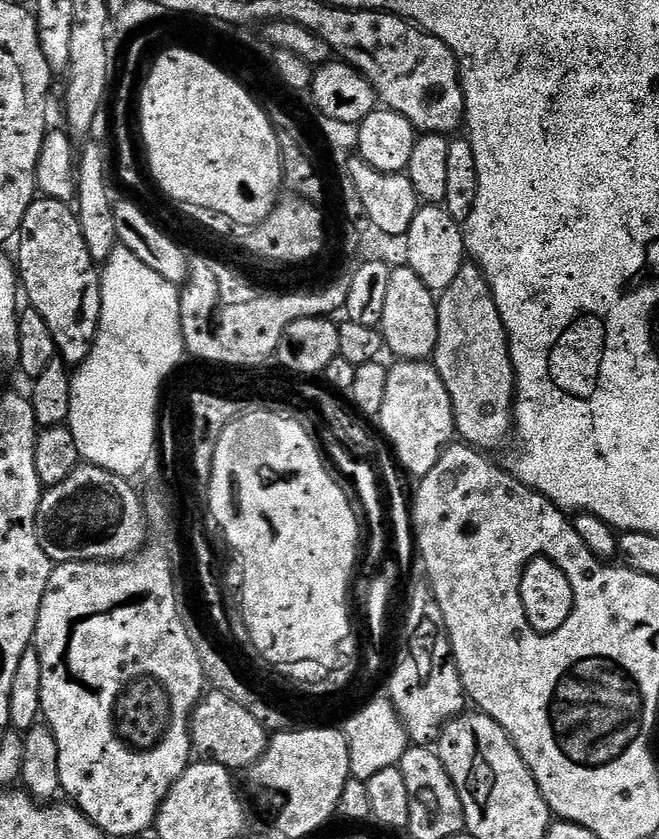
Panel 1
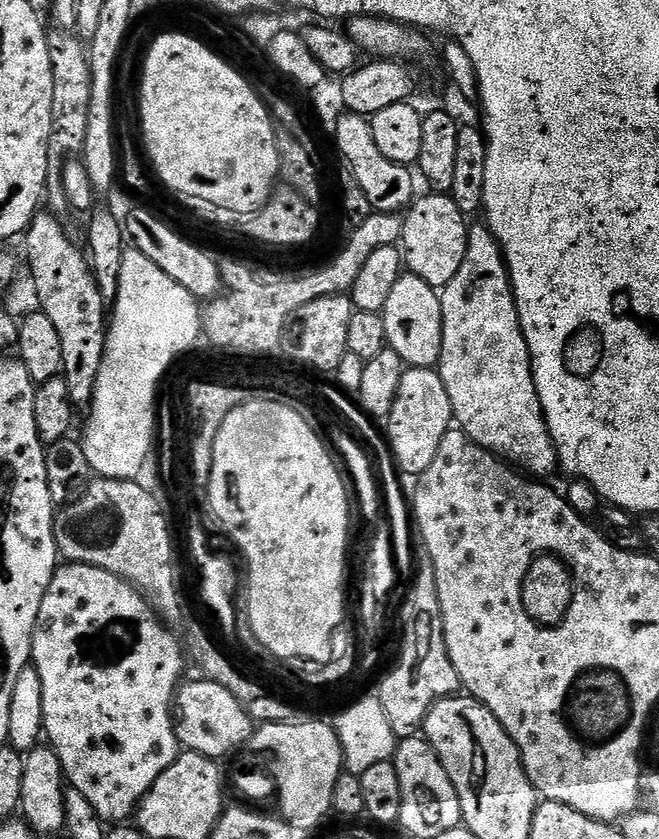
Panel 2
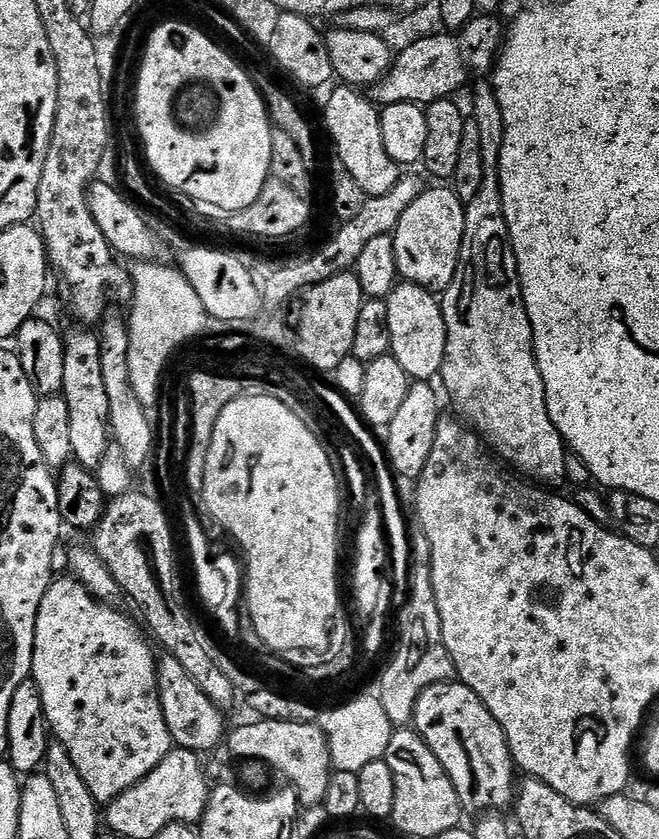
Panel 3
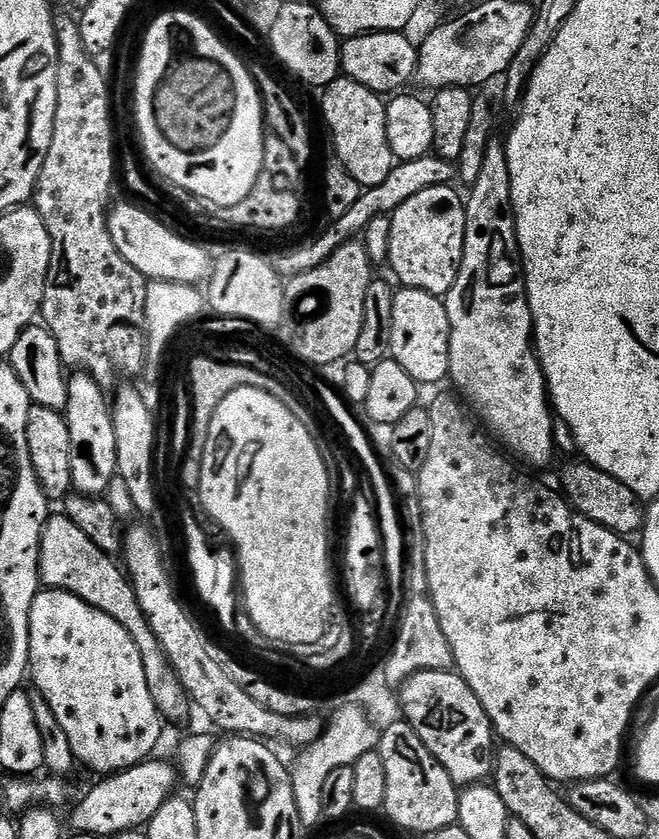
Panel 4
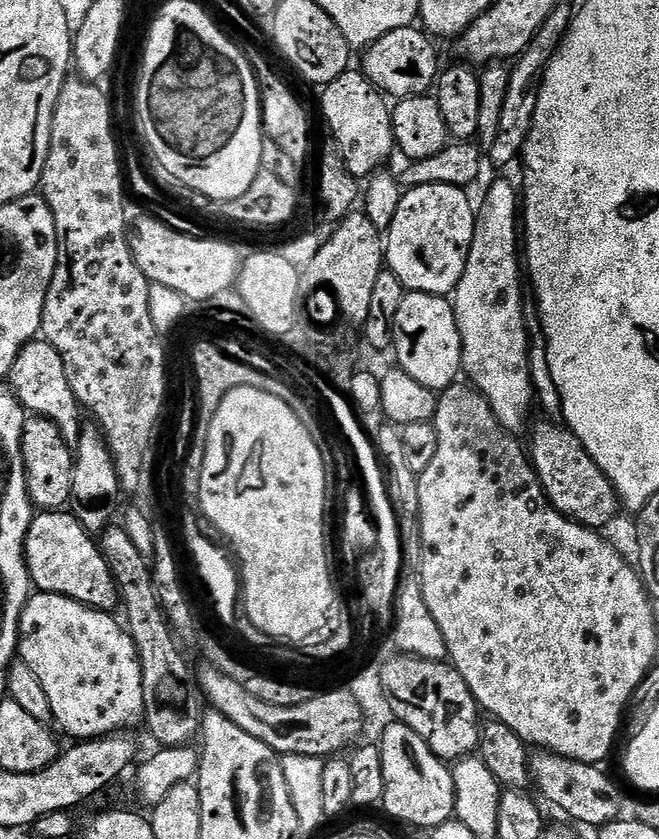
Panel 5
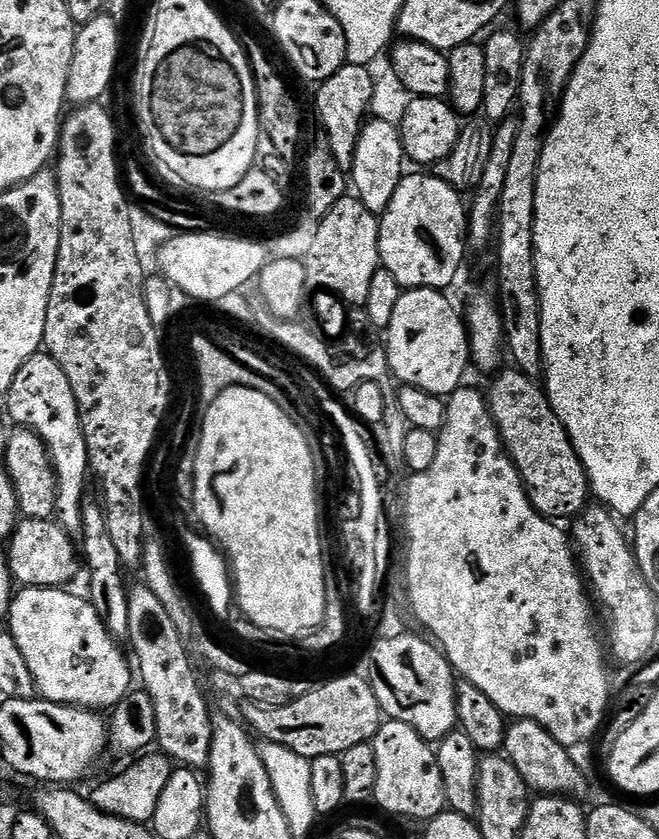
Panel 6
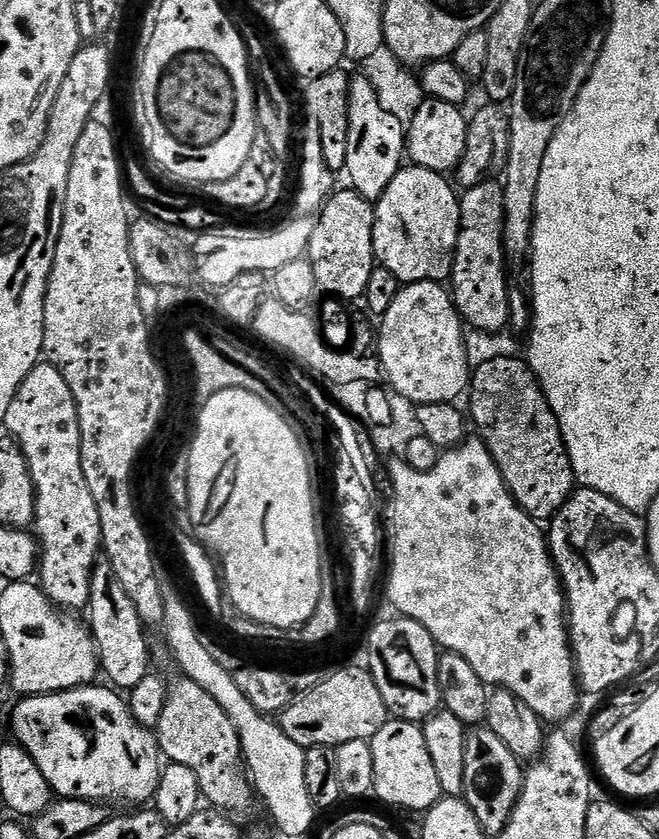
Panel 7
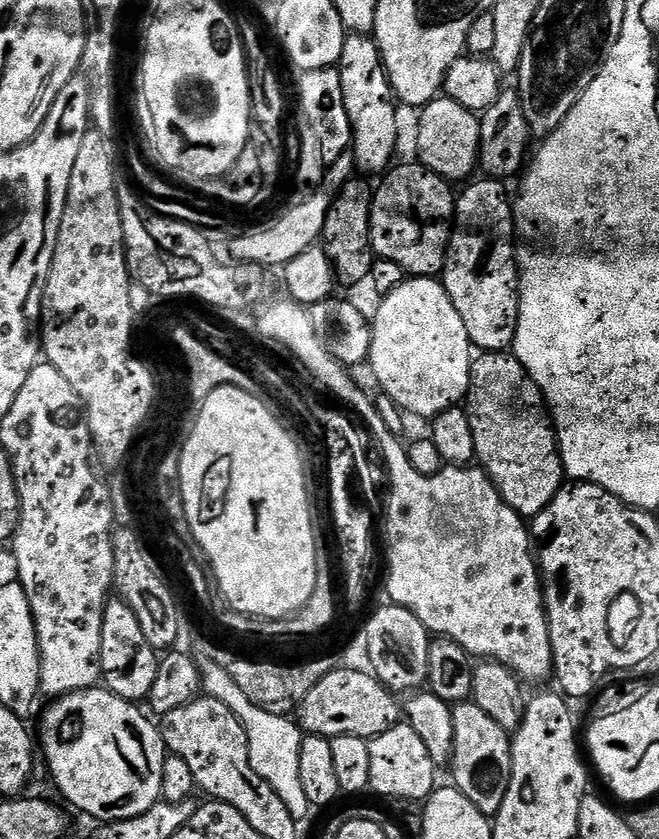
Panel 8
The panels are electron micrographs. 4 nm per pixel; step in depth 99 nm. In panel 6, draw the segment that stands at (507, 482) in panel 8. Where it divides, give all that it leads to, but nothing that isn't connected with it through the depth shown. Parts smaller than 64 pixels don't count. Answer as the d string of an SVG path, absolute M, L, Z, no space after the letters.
M519 370L511 371L501 371L495 377L497 380L493 382L492 389L486 392L496 426L504 437L505 449L524 479L524 487L528 489L536 511L556 522L571 521L589 507L588 472L558 414L552 409L547 391L541 385L539 388L533 377Z

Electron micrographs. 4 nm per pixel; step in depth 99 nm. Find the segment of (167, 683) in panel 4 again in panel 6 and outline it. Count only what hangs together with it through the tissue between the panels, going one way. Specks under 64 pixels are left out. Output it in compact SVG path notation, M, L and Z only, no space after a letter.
M21 519L12 531L12 539L8 541L8 565L12 571L12 579L17 585L25 588L64 588L76 575L81 575L82 560L72 549L72 544L68 541L69 533L55 519L50 520L30 520Z

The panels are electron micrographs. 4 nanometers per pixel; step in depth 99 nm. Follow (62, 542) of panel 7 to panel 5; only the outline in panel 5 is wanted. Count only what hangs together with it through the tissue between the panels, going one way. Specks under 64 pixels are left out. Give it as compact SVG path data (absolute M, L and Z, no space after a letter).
M43 338L29 342L18 354L18 358L14 358L10 388L16 393L16 399L24 407L25 413L54 422L54 426L62 430L69 442L80 437L82 405L74 398L70 382L66 382L66 366L62 366L62 354L58 354L58 350L54 350L54 346L47 344Z

